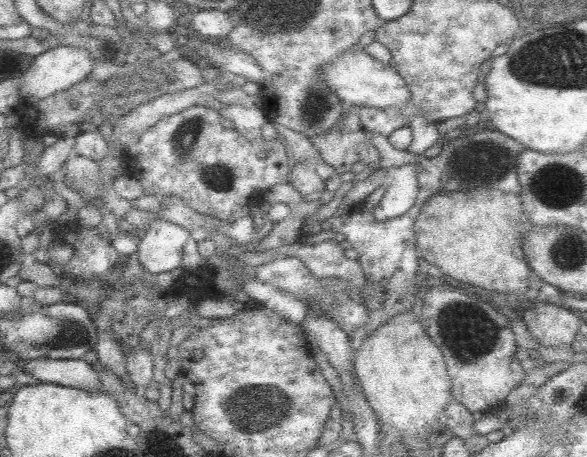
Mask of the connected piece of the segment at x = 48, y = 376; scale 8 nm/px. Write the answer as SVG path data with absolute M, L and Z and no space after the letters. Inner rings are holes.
M34 358L22 362L25 372L39 382L80 388L93 392L101 388L101 374L83 359Z

